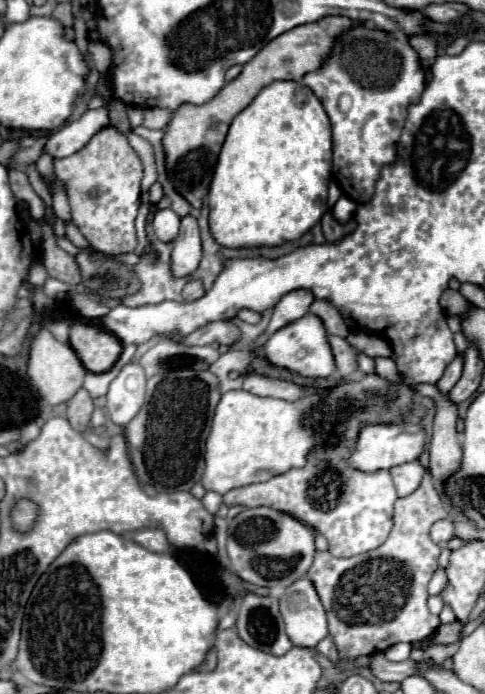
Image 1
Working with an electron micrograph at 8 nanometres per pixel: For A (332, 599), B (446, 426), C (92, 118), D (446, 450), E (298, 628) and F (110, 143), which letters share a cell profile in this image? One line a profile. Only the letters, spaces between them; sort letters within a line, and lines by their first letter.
A
B D
C
E
F

